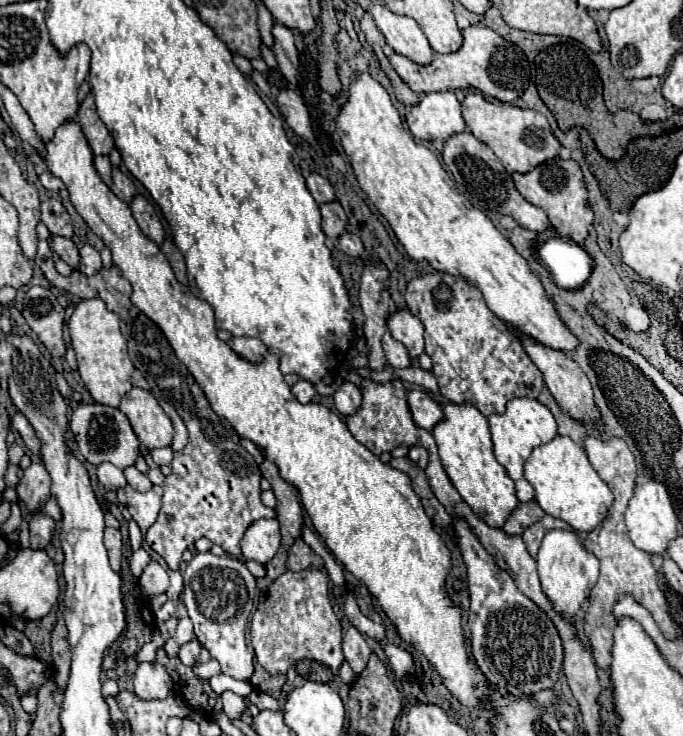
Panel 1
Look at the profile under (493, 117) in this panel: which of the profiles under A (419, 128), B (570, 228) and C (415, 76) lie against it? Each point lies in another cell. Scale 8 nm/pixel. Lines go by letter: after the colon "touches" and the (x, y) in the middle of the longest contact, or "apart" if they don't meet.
A: touches (463, 117)
B: touches (535, 167)
C: touches (489, 97)

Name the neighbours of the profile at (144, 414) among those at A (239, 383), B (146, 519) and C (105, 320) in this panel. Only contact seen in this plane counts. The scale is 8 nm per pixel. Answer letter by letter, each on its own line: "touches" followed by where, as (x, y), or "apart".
A: apart
B: apart
C: touches (124, 395)

